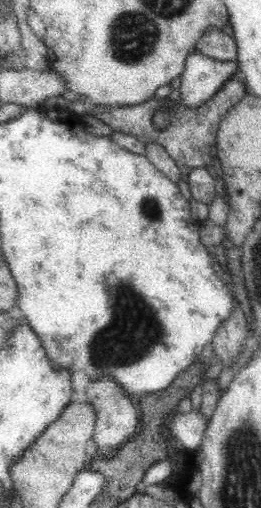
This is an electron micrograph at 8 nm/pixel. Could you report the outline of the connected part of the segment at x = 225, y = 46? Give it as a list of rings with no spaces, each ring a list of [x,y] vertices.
[[[209,27],[196,42],[196,50],[219,62],[229,62],[236,58],[235,39],[222,29]]]

